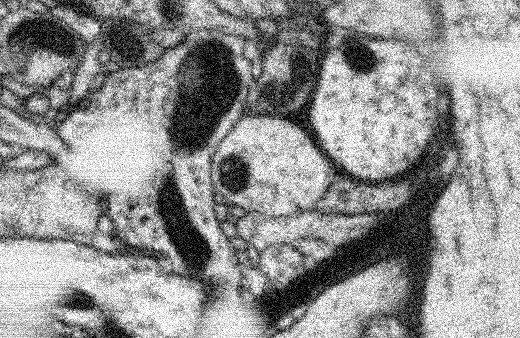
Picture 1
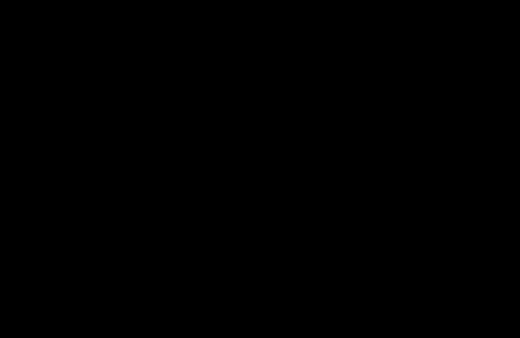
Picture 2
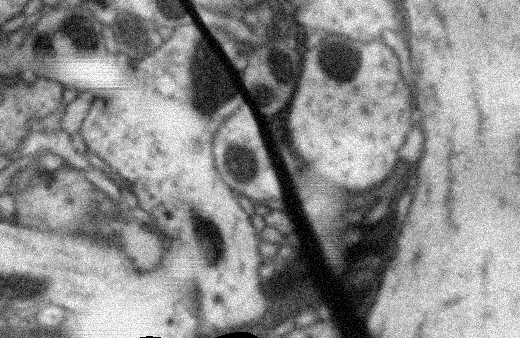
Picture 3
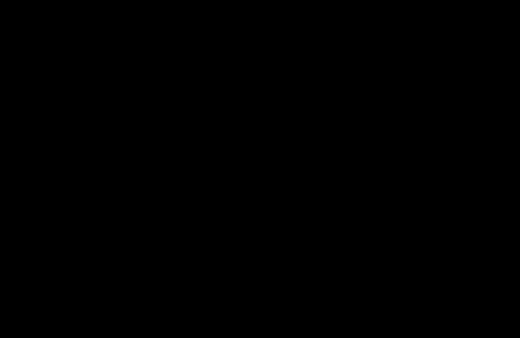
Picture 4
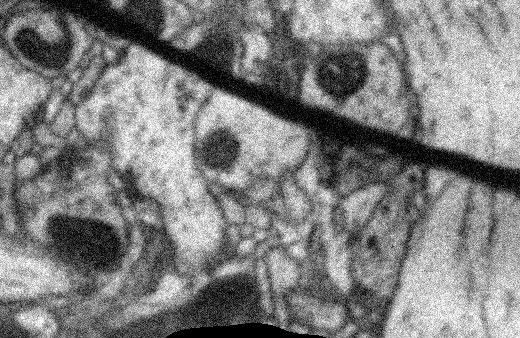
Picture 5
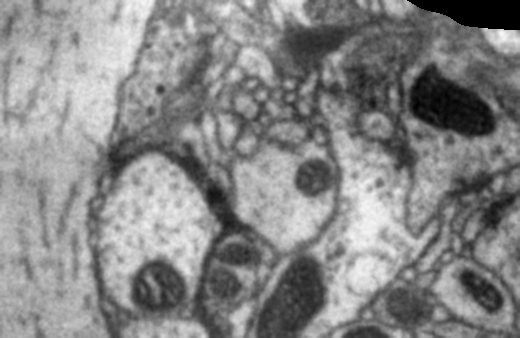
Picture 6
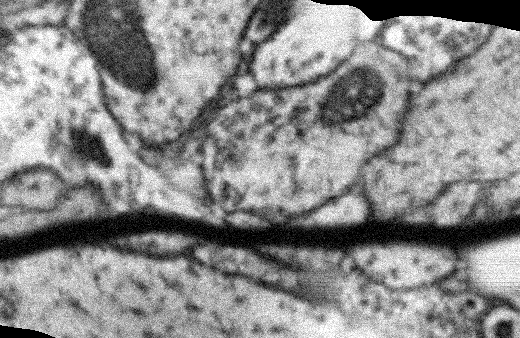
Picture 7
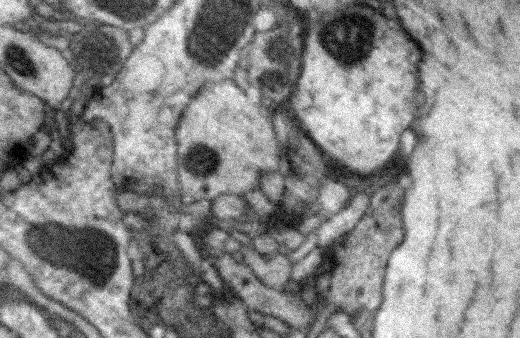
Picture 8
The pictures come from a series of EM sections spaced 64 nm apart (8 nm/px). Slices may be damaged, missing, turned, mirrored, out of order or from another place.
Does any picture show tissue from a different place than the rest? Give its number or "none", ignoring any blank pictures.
7

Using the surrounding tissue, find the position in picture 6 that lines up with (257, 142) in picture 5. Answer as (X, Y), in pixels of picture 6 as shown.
(270, 175)

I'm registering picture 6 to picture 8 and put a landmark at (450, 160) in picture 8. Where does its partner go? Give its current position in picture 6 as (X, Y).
(70, 159)

